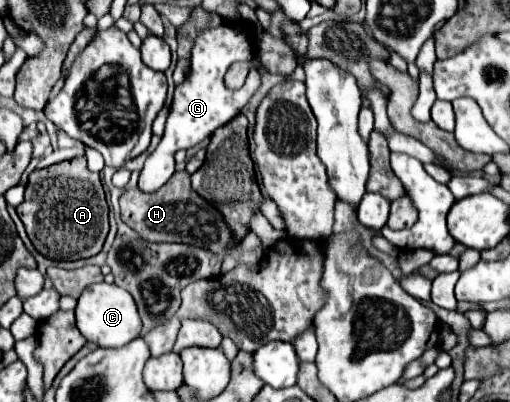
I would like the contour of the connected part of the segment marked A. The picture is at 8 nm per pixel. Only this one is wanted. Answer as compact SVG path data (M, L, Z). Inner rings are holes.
M84 156L34 170L26 184L26 200L16 210L34 248L50 260L96 256L108 234L108 204L100 176L86 168Z

